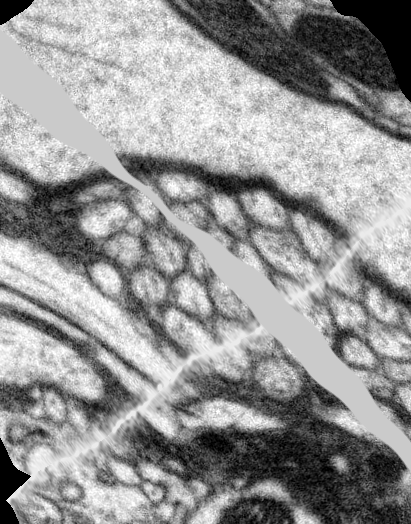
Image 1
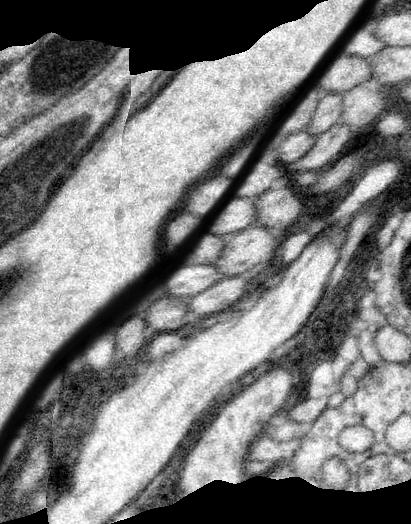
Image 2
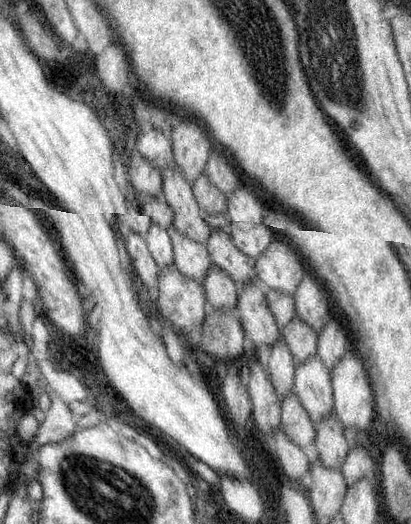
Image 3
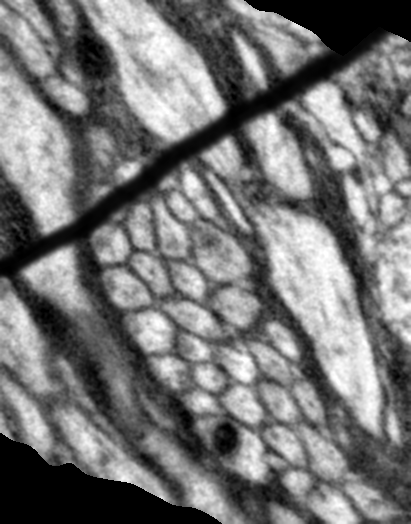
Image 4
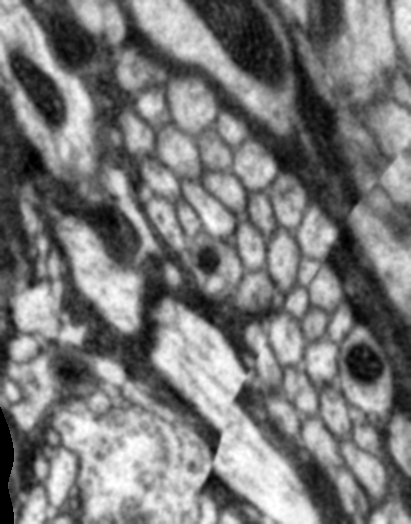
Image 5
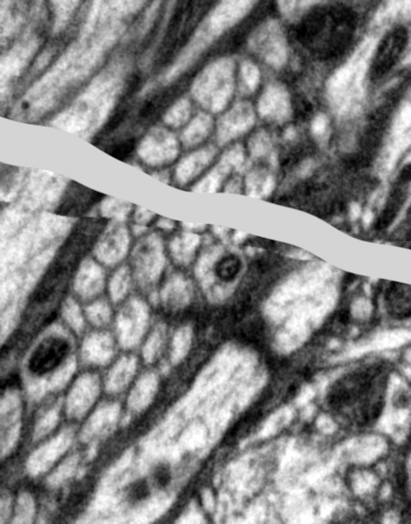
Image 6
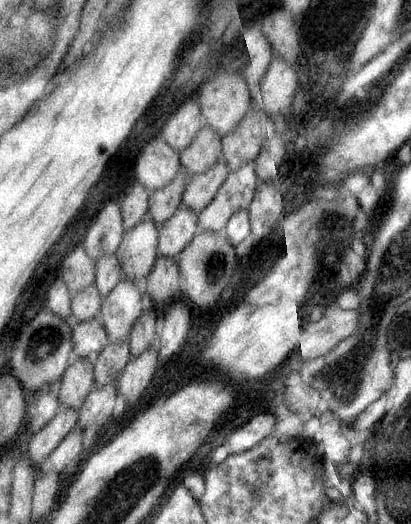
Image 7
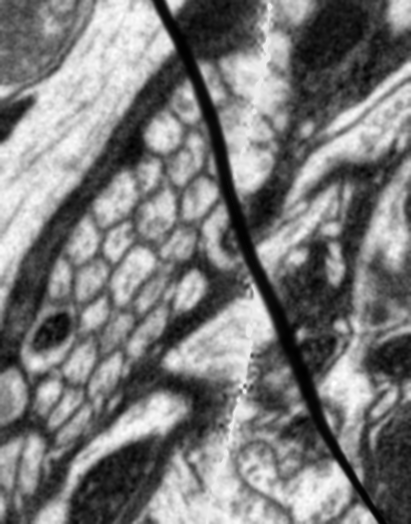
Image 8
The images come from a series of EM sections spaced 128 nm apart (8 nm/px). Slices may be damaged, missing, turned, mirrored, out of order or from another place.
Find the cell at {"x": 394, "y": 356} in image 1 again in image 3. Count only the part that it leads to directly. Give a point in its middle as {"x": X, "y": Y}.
{"x": 311, "y": 384}

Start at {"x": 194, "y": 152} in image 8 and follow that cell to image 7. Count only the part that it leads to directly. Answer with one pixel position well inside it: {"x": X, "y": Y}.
{"x": 163, "y": 204}

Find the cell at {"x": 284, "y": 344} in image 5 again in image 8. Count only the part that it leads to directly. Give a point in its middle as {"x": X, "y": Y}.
{"x": 128, "y": 278}

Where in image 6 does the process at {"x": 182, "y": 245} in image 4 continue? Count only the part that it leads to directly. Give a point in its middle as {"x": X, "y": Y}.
{"x": 233, "y": 160}

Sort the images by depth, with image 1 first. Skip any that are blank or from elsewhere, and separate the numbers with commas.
1, 2, 3, 4, 5, 6, 7, 8

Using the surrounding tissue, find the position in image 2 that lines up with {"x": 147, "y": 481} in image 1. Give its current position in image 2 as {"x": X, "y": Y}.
{"x": 363, "y": 357}

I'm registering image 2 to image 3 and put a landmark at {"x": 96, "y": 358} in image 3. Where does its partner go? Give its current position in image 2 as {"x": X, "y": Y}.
{"x": 304, "y": 324}

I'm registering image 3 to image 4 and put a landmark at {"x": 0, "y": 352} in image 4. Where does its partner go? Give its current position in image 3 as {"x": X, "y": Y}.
{"x": 399, "y": 129}

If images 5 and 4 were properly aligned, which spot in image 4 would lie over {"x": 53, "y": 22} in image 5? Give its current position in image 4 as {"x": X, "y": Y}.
{"x": 71, "y": 34}

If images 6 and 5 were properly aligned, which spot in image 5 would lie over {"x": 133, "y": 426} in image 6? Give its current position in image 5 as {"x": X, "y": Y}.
{"x": 286, "y": 425}

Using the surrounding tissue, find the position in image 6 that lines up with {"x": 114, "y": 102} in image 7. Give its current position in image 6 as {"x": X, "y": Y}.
{"x": 105, "y": 84}

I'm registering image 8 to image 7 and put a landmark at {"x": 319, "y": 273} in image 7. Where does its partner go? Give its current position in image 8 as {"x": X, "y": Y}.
{"x": 312, "y": 295}

